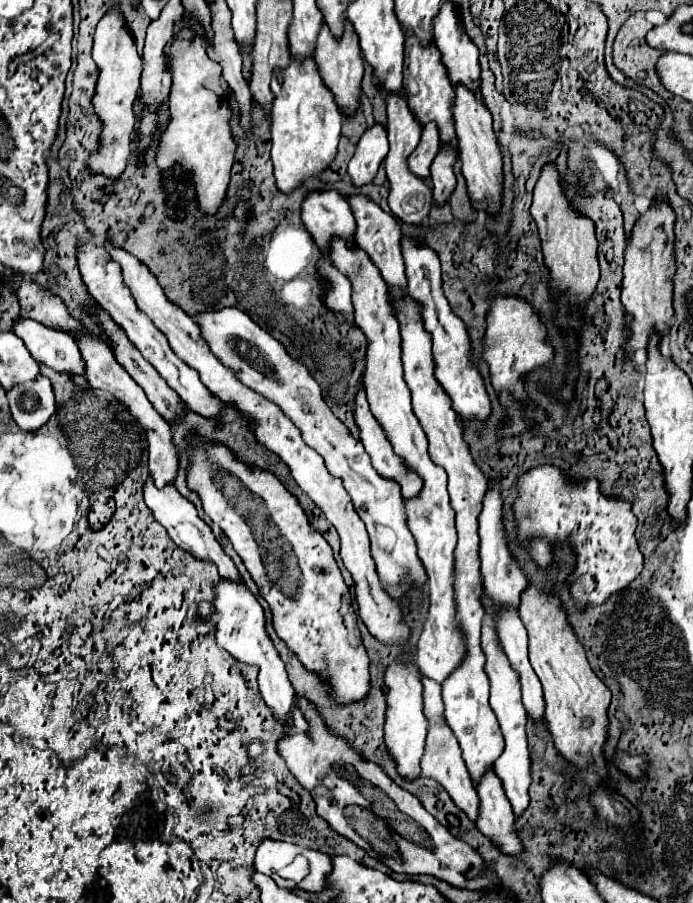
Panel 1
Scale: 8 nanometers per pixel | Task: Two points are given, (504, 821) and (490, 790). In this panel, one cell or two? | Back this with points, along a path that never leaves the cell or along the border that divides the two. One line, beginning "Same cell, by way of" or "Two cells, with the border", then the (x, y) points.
Same cell, by way of (498, 804)

